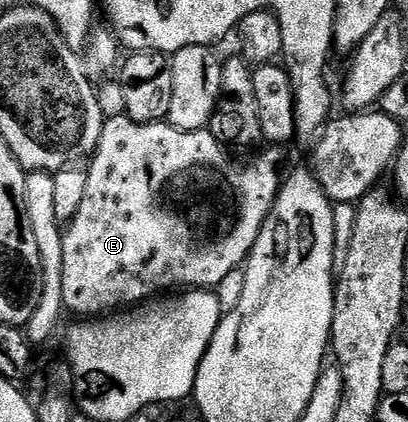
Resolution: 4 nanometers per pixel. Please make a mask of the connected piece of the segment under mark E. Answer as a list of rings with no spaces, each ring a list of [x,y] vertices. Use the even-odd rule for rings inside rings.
[[[126,115],[107,118],[104,122],[102,139],[90,158],[92,166],[87,166],[86,169],[88,175],[86,195],[78,206],[77,214],[67,222],[66,228],[63,230],[62,299],[65,310],[69,314],[77,313],[75,316],[80,319],[96,319],[101,315],[112,315],[117,311],[135,307],[145,299],[152,299],[157,295],[167,294],[169,291],[215,290],[217,288],[215,285],[222,284],[236,268],[239,270],[247,262],[266,219],[272,214],[276,197],[280,194],[282,186],[282,176],[280,177],[281,150],[276,147],[268,147],[265,150],[265,153],[257,161],[252,161],[249,165],[235,165],[228,158],[229,150],[221,145],[218,139],[214,139],[212,133],[203,129],[182,131],[167,123],[143,125],[142,123],[134,123]]]

